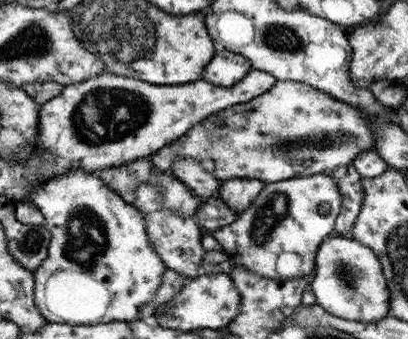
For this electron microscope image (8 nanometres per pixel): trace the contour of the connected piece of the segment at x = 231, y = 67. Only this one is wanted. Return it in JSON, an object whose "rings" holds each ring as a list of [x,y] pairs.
{"rings":[[[218,48],[203,68],[200,78],[215,87],[231,87],[241,81],[250,69],[253,68],[245,56]]]}

